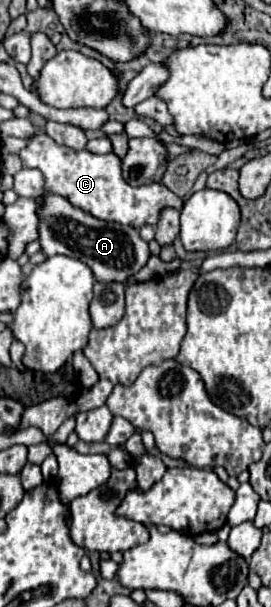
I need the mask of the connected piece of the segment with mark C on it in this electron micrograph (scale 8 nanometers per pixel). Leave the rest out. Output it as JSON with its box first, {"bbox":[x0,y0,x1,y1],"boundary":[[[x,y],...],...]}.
{"bbox":[20,132,182,228],"boundary":[[[38,132],[32,142],[20,152],[24,168],[36,168],[44,174],[46,190],[60,194],[70,200],[74,206],[90,212],[100,220],[110,220],[118,224],[128,224],[140,228],[144,224],[156,224],[160,210],[164,206],[182,208],[182,200],[174,196],[164,184],[154,182],[148,186],[130,186],[122,180],[120,160],[114,152],[110,154],[92,154],[88,150],[72,150],[68,146],[56,144],[48,134]]]}

